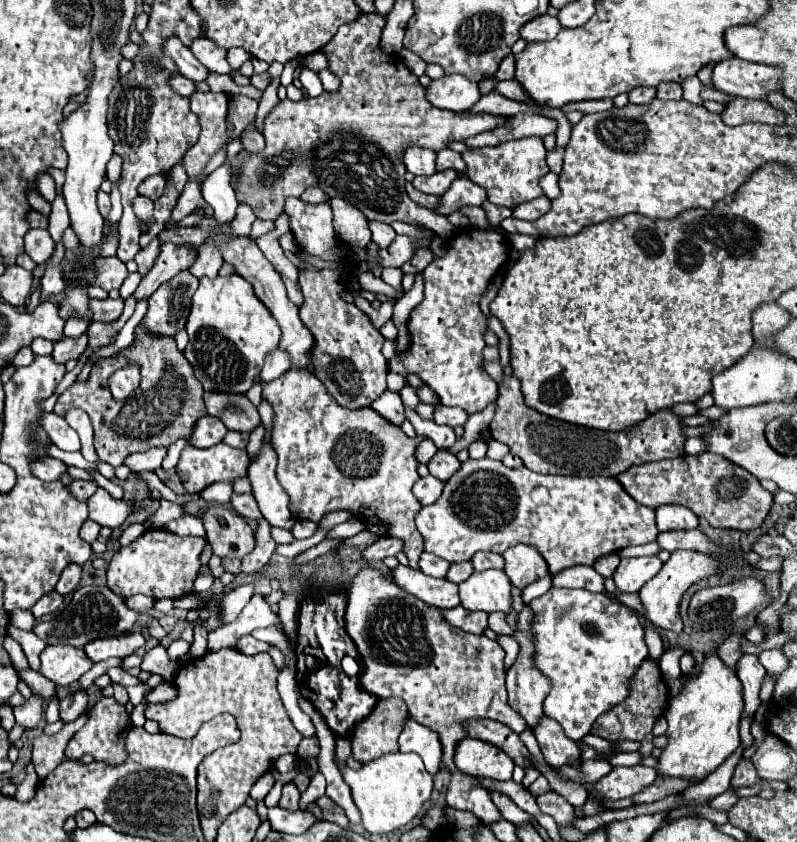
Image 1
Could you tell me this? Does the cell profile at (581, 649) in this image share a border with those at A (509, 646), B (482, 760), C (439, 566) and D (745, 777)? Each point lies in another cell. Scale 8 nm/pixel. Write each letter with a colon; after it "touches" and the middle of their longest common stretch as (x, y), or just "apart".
A: apart
B: apart
C: apart
D: apart

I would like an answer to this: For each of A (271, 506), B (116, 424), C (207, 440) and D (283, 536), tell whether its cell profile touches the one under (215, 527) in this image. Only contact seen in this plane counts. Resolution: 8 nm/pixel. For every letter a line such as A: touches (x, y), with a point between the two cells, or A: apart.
A: apart
B: apart
C: apart
D: apart

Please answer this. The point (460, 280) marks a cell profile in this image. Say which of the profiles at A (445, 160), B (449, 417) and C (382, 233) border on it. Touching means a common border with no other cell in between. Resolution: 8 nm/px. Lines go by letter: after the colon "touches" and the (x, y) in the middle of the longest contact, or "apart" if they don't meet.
A: apart
B: touches (455, 405)
C: apart

